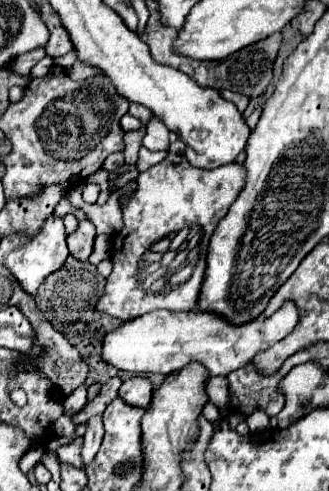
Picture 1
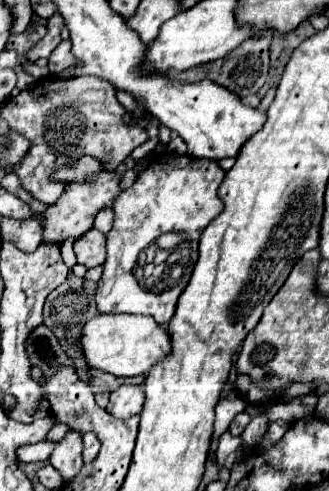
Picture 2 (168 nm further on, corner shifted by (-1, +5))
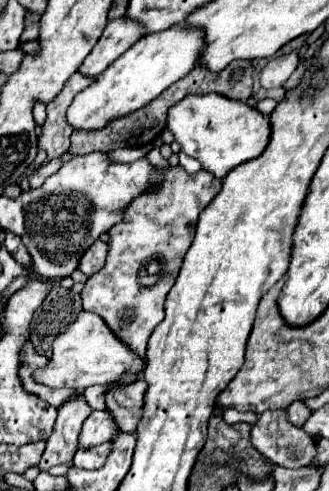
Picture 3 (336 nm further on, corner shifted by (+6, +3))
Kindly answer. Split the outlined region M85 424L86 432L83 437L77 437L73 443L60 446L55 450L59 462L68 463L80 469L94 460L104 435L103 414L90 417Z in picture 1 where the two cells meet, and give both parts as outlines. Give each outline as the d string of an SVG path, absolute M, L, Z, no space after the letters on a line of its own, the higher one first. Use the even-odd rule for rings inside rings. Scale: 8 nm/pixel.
M103 414L90 417L85 424L86 432L84 432L83 447L81 451L84 467L94 460L94 456L96 455L98 448L100 448L104 435Z
M77 437L73 443L69 443L69 445L66 446L60 446L58 450L55 450L55 453L56 456L58 456L59 462L68 463L80 469L84 467L81 456L82 447L83 437Z

